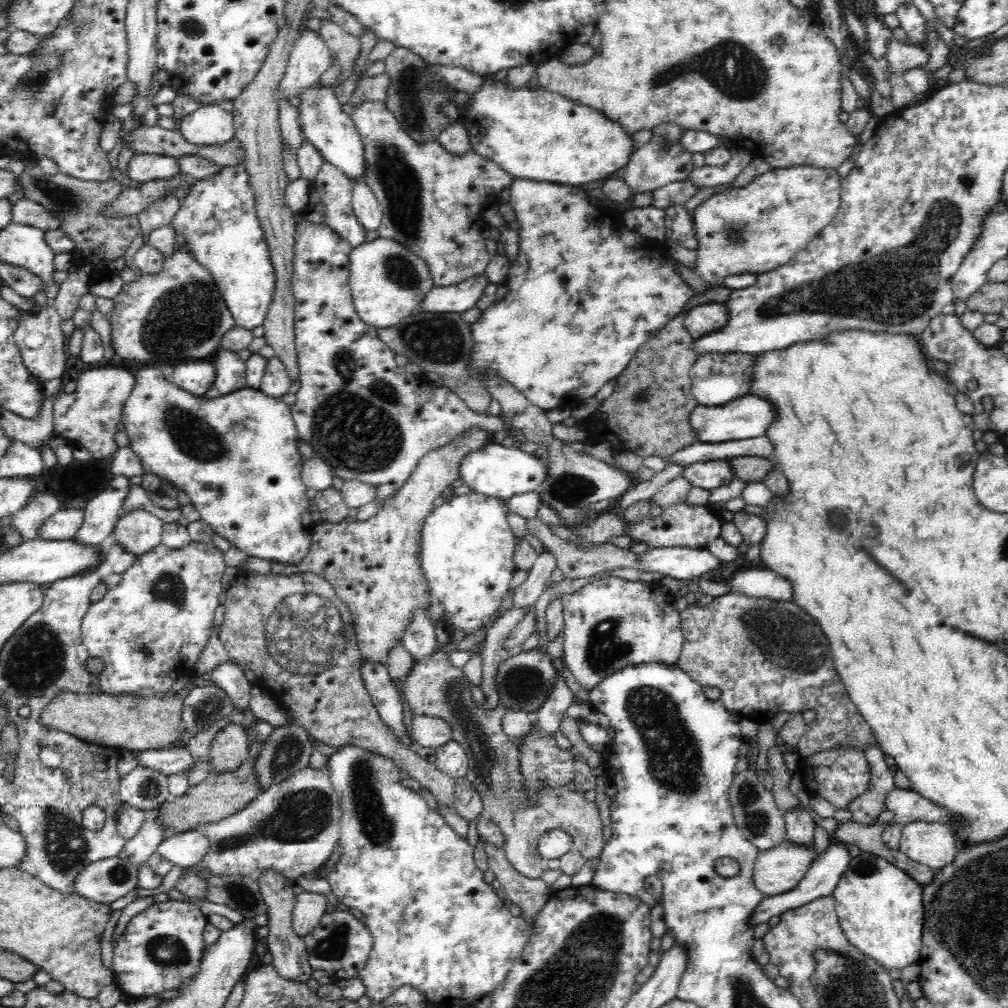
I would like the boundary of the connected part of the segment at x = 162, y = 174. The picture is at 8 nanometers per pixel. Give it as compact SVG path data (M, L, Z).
M135 152L127 164L126 176L140 185L150 180L168 179L178 173L180 167L174 157Z

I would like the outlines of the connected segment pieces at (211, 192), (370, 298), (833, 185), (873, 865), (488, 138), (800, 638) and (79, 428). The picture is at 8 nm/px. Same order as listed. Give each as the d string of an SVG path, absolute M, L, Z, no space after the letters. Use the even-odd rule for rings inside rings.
M244 163L222 166L212 175L192 181L184 198L180 198L170 224L180 236L180 245L188 247L192 259L212 275L234 324L252 330L262 325L274 283L268 247L257 215L255 191Z
M377 237L359 244L348 254L348 266L348 288L354 310L368 326L376 328L394 326L410 316L435 285L427 262L391 238Z
M800 164L790 168L770 167L746 186L713 193L692 214L692 230L696 235L696 260L692 270L706 283L702 292L724 287L724 279L732 275L764 274L784 266L832 222L841 203L841 189L842 178L836 168L814 168Z
M862 852L852 857L833 898L835 912L848 943L882 968L902 970L919 962L922 949L924 908L922 885L884 858Z
M482 75L481 85L476 91L467 94L465 103L458 107L455 122L468 131L472 151L494 161L514 178L580 188L583 184L606 178L608 174L626 166L630 160L632 137L600 111L539 87L529 90L524 84L514 90L507 85L507 78L496 79L493 75Z
M728 593L717 596L710 601L709 606L687 606L680 612L679 617L684 642L674 666L699 685L717 688L718 702L724 705L729 713L736 712L741 719L753 720L760 725L779 712L791 715L814 710L814 723L806 726L807 729L797 744L796 751L802 758L830 749L865 752L870 745L876 745L876 735L858 713L839 674L834 670L828 640L816 626L816 620L804 614L804 610L792 604L791 600L776 602L772 599Z
M97 365L92 369L83 371L77 382L76 390L70 394L60 393L53 405L53 437L62 437L68 440L73 447L84 447L90 452L96 462L105 459L113 459L119 450L114 436L120 432L118 426L124 422L124 405L131 396L135 380L128 369L112 368L109 366Z

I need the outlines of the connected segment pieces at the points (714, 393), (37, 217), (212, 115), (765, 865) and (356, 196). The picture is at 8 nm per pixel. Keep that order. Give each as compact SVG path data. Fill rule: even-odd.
M706 353L697 356L690 369L691 394L698 405L722 406L749 395L752 374L751 354Z
M25 197L11 205L10 215L12 224L32 226L44 232L58 228L58 221L48 213L48 210Z
M220 105L199 106L182 118L178 130L194 146L216 146L235 137L233 113Z
M786 840L774 848L758 851L753 870L757 890L772 897L794 890L816 860L813 844L796 844Z
M364 181L354 183L352 212L364 230L379 230L383 214L372 189Z

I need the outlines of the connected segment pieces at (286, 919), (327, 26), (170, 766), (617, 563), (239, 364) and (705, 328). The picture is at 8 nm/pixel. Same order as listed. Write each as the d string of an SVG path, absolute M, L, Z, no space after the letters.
M265 868L261 874L252 875L252 879L259 886L259 892L264 900L267 912L267 926L270 932L267 936L267 951L272 955L272 964L275 966L277 973L282 978L288 980L297 980L298 982L305 982L310 978L313 968L308 962L308 953L306 944L302 937L297 936L293 928L293 907L295 906L295 898L293 888L295 882L280 875L274 868Z
M331 19L320 20L317 33L342 67L338 83L345 82L352 74L352 67L360 53L361 43Z
M170 749L155 751L132 751L137 764L152 770L156 770L166 776L169 774L182 773L194 759L186 749Z
M527 520L528 531L532 537L536 537L544 545L544 549L554 553L557 560L557 568L562 571L564 578L588 578L594 574L600 574L604 570L614 570L615 568L632 568L636 564L636 554L612 545L611 543L602 546L592 546L592 548L580 548L574 543L562 540L552 533L551 528L544 526L539 520Z
M217 349L216 378L210 390L201 399L212 400L224 397L246 387L244 374L244 361L238 357L238 353Z
M704 303L684 312L684 326L693 336L704 336L708 332L720 330L720 326L728 320L728 313L724 311L724 305L720 303Z

